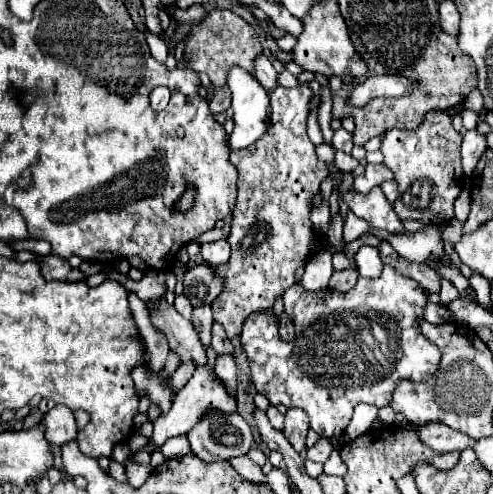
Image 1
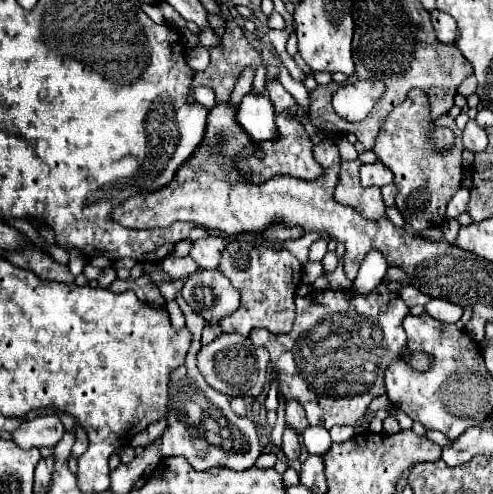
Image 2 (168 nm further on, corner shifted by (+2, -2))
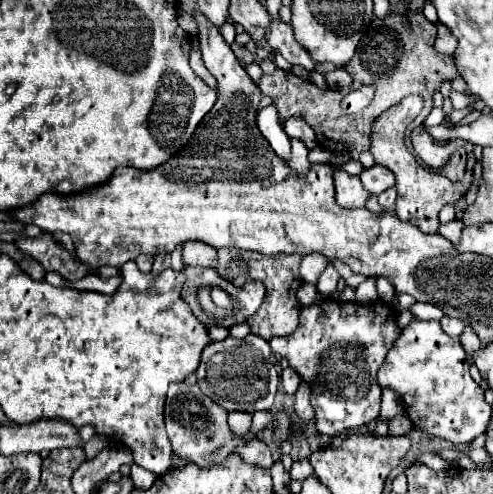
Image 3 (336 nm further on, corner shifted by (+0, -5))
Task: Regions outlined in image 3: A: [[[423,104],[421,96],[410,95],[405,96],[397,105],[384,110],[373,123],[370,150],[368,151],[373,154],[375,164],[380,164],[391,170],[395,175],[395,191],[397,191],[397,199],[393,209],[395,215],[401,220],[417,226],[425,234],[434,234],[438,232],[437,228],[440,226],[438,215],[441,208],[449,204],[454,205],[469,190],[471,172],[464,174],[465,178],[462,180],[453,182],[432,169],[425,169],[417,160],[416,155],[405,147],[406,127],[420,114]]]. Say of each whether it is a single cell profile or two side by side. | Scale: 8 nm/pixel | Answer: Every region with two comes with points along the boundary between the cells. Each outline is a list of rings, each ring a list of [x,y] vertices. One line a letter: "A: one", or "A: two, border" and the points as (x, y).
A: one

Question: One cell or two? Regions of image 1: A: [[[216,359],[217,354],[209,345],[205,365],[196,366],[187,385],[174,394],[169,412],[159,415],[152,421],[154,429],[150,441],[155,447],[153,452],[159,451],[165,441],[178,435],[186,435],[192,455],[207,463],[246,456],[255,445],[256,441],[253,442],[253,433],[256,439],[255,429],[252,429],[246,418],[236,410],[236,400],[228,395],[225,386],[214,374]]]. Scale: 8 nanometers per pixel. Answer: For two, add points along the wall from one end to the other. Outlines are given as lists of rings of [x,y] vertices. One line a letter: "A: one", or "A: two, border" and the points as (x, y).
A: two, border (235, 410), (226, 412), (214, 407), (208, 409), (186, 434)

